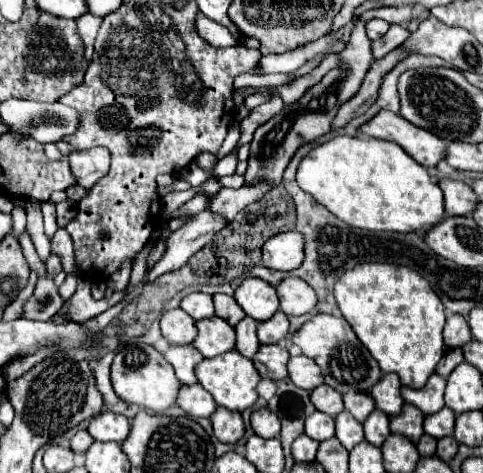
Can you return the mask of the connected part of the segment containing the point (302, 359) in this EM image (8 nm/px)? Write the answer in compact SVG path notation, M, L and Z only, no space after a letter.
M293 356L289 360L289 378L295 382L295 386L303 390L315 390L317 386L323 384L323 374L321 368L317 366L315 360L307 356Z

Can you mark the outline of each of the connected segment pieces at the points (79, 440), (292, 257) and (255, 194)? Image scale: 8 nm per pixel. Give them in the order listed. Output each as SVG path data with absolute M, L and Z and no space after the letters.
M81 430L81 432L77 432L77 434L71 438L71 450L77 452L77 454L85 454L93 442L95 442L93 436L91 436L89 432Z
M283 232L271 236L263 244L263 266L271 270L291 272L303 262L303 234Z
M241 186L237 190L221 188L215 196L211 196L211 212L221 214L227 222L231 222L239 210L259 200L271 186Z

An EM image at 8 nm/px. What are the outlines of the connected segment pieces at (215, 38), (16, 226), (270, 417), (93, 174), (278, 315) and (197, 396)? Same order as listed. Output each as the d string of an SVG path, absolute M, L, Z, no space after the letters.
M201 12L197 14L197 32L203 40L211 42L211 46L233 46L233 44L239 44L225 26L209 20L207 16L203 16Z
M16 205L11 212L11 216L13 220L12 234L18 238L26 228L26 211L21 206Z
M267 408L255 410L251 414L251 428L255 430L257 436L263 436L263 438L277 438L279 430L281 430L279 418Z
M105 146L77 150L77 152L71 152L67 158L77 184L83 188L91 188L99 178L103 178L103 174L107 174L109 150Z
M281 310L275 312L273 318L259 322L257 326L257 336L261 344L277 344L287 336L287 332L289 332L289 320Z
M193 384L193 386L183 386L179 390L179 398L177 404L191 416L191 418L211 418L211 414L215 412L215 402L211 398L211 394L207 394L207 390L203 390L203 386Z

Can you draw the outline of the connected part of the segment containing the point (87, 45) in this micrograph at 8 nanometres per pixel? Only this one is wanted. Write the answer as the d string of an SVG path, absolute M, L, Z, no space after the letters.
M83 14L83 16L75 18L75 22L77 22L77 32L83 40L85 60L89 62L91 54L93 54L93 42L95 42L95 34L99 30L101 18L95 18L93 14Z

